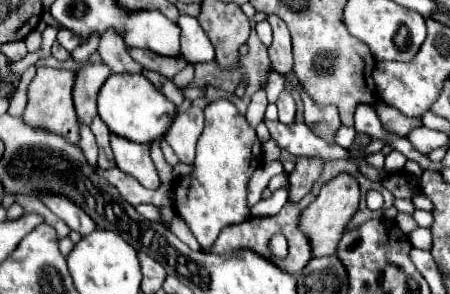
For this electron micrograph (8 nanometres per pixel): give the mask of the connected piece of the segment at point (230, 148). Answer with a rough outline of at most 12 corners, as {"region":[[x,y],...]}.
{"region":[[232,101],[204,109],[176,211],[202,249],[250,217],[262,143]]}

